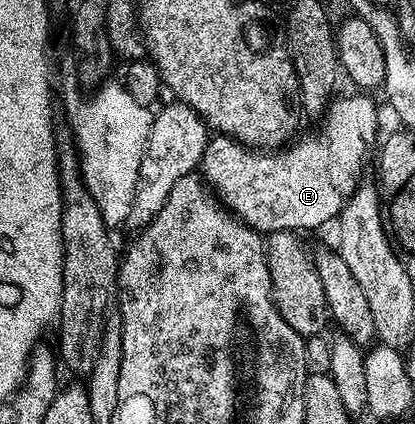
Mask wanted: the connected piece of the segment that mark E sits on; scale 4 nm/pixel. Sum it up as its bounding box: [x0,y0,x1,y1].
[201,94,375,233]

